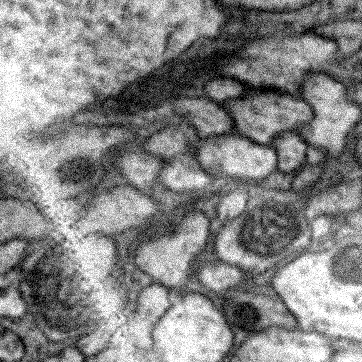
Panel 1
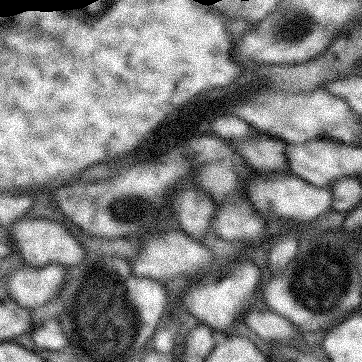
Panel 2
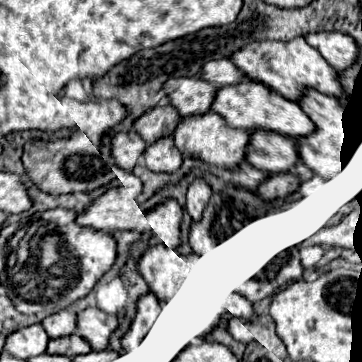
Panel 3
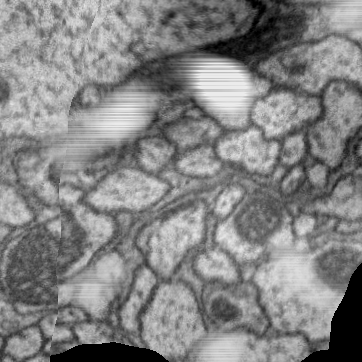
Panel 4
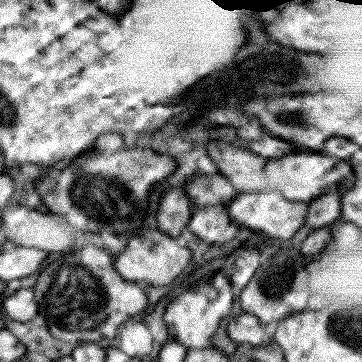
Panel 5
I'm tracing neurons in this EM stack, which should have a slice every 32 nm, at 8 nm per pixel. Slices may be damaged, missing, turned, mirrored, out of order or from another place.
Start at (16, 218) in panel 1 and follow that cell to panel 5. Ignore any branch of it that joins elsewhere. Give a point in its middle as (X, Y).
(25, 227)

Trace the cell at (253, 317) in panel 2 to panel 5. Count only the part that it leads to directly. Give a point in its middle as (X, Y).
(243, 329)

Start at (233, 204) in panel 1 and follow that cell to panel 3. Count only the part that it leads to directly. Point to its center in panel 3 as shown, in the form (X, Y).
(198, 194)

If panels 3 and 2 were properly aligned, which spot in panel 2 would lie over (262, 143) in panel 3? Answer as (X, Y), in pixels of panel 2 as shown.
(342, 192)

